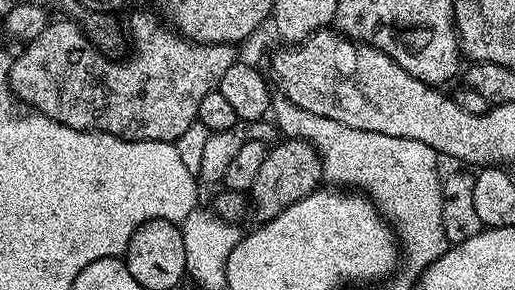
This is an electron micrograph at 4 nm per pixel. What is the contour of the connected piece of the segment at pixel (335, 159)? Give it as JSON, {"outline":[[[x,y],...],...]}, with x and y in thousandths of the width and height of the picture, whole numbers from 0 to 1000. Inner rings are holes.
{"outline":[[[534,328],[528,345],[532,428],[548,462],[569,462],[577,479],[608,497],[625,545],[625,603],[643,638],[709,669],[734,734],[769,803],[784,883],[804,883],[804,910],[831,921],[847,903],[876,841],[862,807],[858,734],[858,624],[850,607],[854,528],[823,490],[800,476],[769,476],[736,455],[691,448],[668,434],[629,393],[583,379],[557,331]]]}

